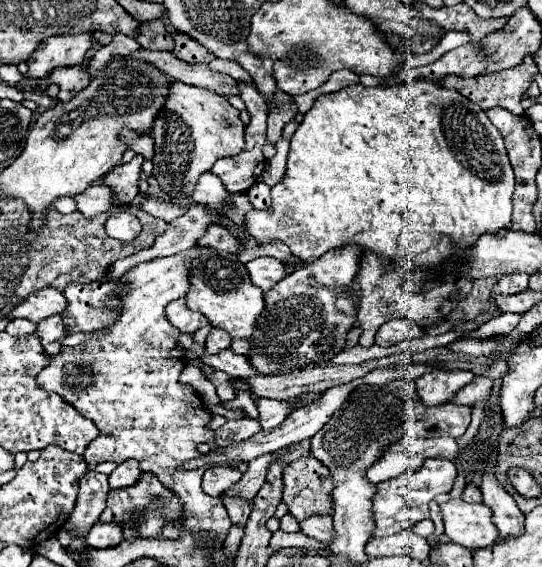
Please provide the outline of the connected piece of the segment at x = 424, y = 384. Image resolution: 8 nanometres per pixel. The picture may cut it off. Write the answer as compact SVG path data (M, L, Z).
M431 371L427 375L421 375L415 381L417 393L421 397L421 401L425 405L439 405L439 403L447 403L453 393L457 393L461 387L465 387L467 383L473 381L473 373L471 371Z

